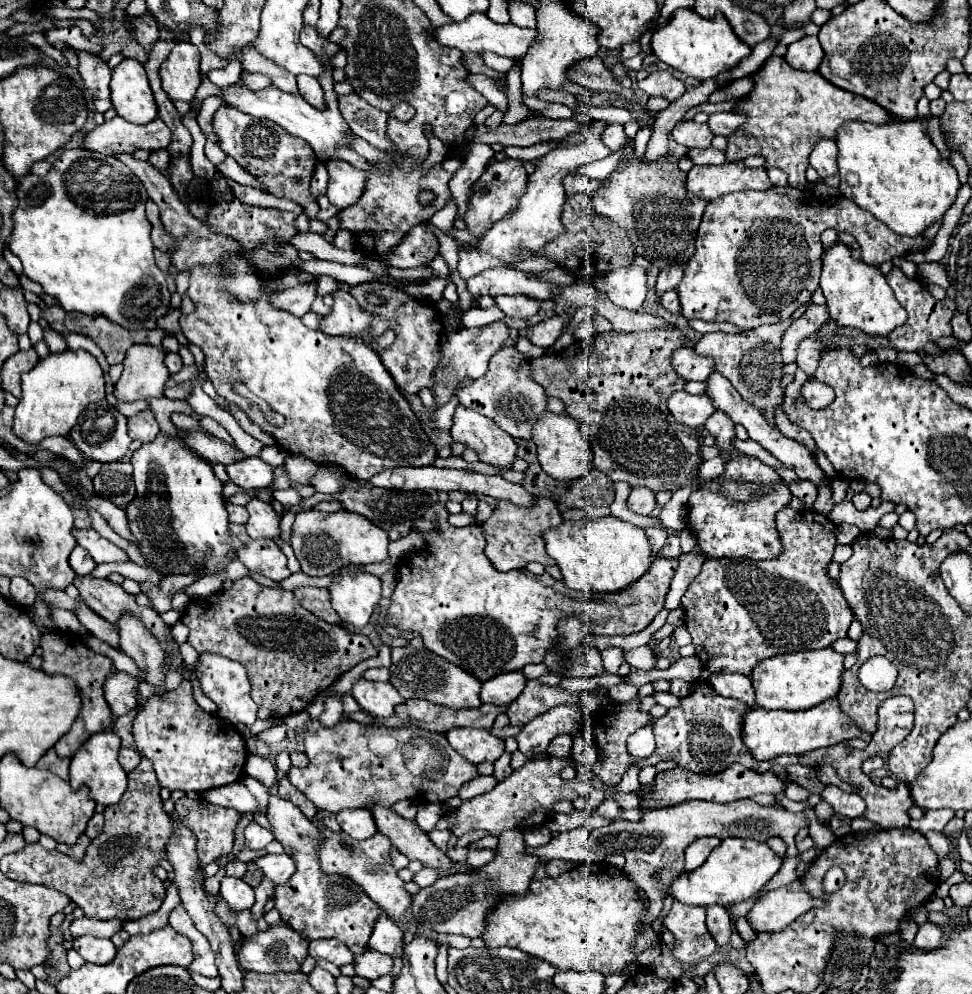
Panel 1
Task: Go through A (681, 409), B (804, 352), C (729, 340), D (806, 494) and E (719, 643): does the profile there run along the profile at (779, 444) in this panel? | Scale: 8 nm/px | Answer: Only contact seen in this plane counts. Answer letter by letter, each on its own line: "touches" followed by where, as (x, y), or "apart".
A: touches (711, 400)
B: apart
C: touches (743, 397)
D: touches (816, 488)
E: touches (818, 511)

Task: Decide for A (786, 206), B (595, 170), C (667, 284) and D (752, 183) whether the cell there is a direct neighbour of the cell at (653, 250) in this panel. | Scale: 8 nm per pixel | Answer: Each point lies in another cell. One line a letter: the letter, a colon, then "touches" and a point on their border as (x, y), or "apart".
A: touches (696, 235)
B: touches (614, 167)
C: touches (671, 264)
D: touches (693, 194)

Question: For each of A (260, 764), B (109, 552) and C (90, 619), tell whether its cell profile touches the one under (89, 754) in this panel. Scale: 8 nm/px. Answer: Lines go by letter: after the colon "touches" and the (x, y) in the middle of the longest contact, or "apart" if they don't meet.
A: apart
B: apart
C: apart

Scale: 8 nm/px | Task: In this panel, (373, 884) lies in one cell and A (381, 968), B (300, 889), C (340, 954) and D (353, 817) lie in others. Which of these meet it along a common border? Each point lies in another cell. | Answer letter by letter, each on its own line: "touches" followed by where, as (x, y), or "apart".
A: apart
B: touches (342, 873)
C: apart
D: touches (355, 838)

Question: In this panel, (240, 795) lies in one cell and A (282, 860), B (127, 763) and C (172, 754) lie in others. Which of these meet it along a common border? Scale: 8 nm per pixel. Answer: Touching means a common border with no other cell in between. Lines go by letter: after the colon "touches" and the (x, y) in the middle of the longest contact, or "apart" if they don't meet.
A: apart
B: apart
C: touches (220, 785)

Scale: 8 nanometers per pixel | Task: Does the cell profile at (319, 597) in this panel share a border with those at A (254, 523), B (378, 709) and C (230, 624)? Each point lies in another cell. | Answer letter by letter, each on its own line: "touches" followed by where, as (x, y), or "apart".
A: apart
B: apart
C: touches (314, 613)

